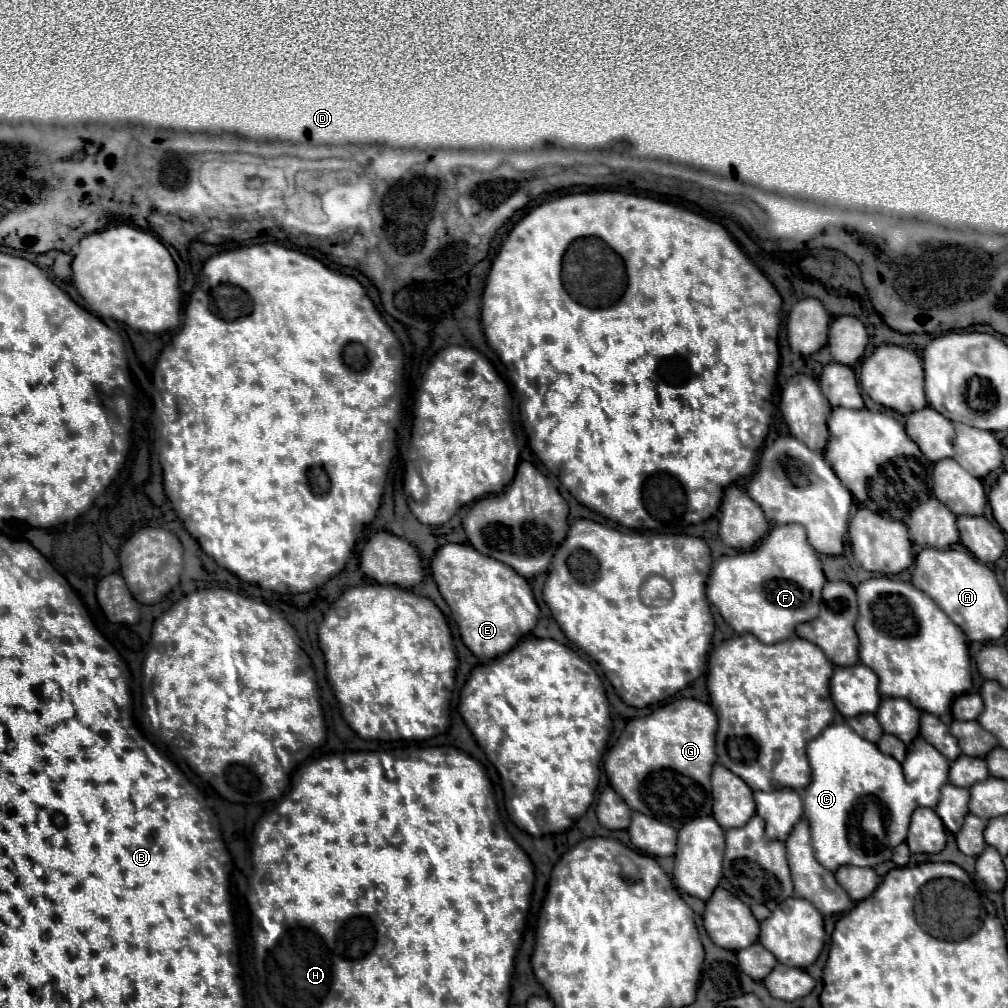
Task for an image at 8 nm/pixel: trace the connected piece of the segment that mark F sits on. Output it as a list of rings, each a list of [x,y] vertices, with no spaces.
[[[785,524],[775,526],[755,550],[719,558],[707,582],[707,600],[717,606],[735,632],[753,632],[763,644],[775,644],[791,638],[797,624],[817,618],[825,582],[821,562],[817,552],[809,548],[805,528]]]

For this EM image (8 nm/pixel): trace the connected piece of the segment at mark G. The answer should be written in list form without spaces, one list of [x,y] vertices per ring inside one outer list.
[[[679,698],[649,716],[627,722],[617,744],[605,756],[613,790],[637,812],[679,830],[689,820],[711,814],[711,768],[715,754],[717,714],[695,698]]]

